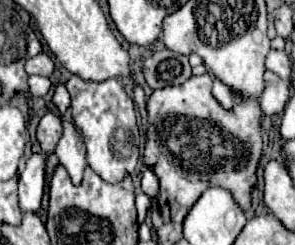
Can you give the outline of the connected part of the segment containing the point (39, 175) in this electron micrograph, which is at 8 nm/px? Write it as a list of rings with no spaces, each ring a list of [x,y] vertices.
[[[33,154],[19,174],[19,208],[21,212],[37,212],[45,186],[45,158]]]

